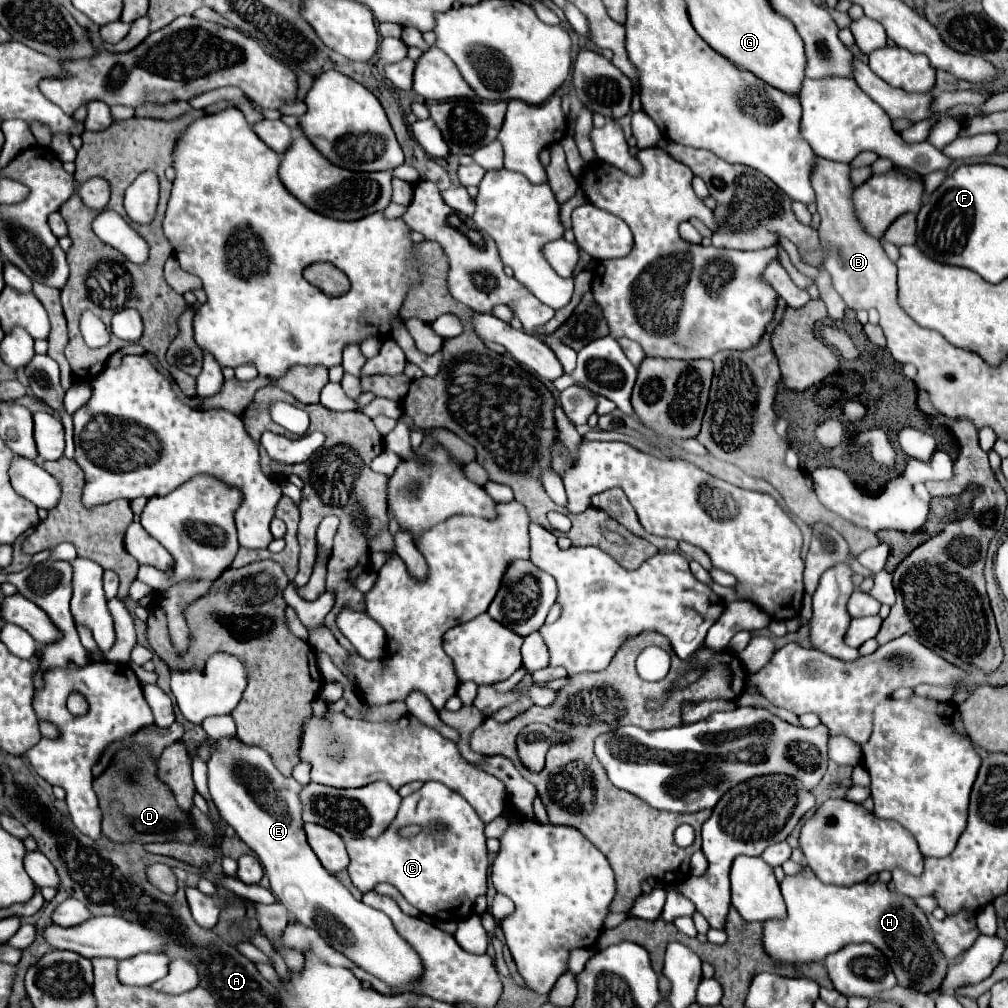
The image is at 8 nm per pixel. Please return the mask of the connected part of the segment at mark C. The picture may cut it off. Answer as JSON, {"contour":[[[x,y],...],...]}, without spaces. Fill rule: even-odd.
{"contour":[[[426,782],[418,792],[406,796],[394,822],[378,838],[356,838],[346,842],[350,856],[348,874],[360,892],[372,890],[380,882],[396,886],[402,896],[422,914],[458,922],[472,914],[476,896],[486,894],[488,850],[484,824],[474,808],[440,782]],[[444,824],[446,830],[424,830],[416,836],[400,836],[404,826]]]}

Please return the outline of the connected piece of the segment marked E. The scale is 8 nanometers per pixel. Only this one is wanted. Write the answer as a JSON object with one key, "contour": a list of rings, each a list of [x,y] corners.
{"contour":[[[218,740],[214,754],[208,760],[208,788],[224,822],[230,824],[240,836],[240,840],[244,840],[256,852],[270,878],[272,892],[276,892],[276,898],[286,906],[286,910],[290,910],[296,916],[300,924],[316,930],[328,942],[328,946],[342,952],[350,962],[382,980],[394,992],[406,992],[410,984],[422,978],[424,966],[422,960],[418,958],[418,952],[414,952],[412,946],[394,930],[390,918],[380,910],[374,910],[364,902],[356,900],[338,882],[336,876],[328,874],[322,868],[322,864],[310,850],[302,830],[302,818],[300,818],[302,804],[298,800],[298,792],[302,786],[292,776],[290,778],[282,776],[264,750],[246,746],[240,740]]]}

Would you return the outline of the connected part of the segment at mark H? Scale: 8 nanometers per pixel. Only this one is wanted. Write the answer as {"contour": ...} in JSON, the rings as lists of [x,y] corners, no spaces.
{"contour":[[[806,866],[802,874],[798,876],[786,876],[780,882],[782,896],[788,906],[788,918],[786,920],[768,920],[762,924],[762,946],[766,946],[766,952],[774,962],[782,964],[802,964],[802,962],[822,962],[828,954],[834,954],[846,944],[860,944],[860,942],[870,942],[882,950],[898,978],[898,984],[916,992],[934,992],[944,974],[946,974],[946,958],[940,954],[934,936],[930,932],[926,914],[906,896],[890,892],[886,884],[874,882],[860,882],[854,886],[832,886],[832,884],[822,884],[814,872]]]}

